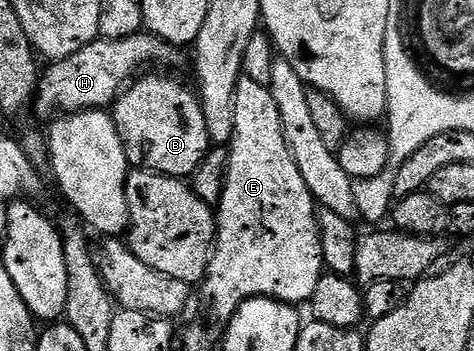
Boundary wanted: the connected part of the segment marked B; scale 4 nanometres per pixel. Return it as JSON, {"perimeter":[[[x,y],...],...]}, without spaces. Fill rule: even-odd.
{"perimeter":[[[152,72],[141,73],[131,85],[120,91],[111,111],[128,165],[165,174],[168,178],[187,179],[202,164],[210,149],[200,99],[178,79],[148,73]]]}

